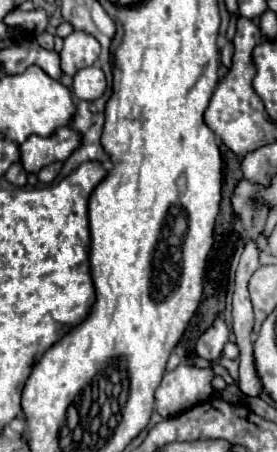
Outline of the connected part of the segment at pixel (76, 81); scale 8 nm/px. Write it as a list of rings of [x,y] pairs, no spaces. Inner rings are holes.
[[[89,66],[79,70],[73,76],[73,94],[81,100],[97,100],[103,92],[105,92],[105,74],[101,72],[101,68]]]

